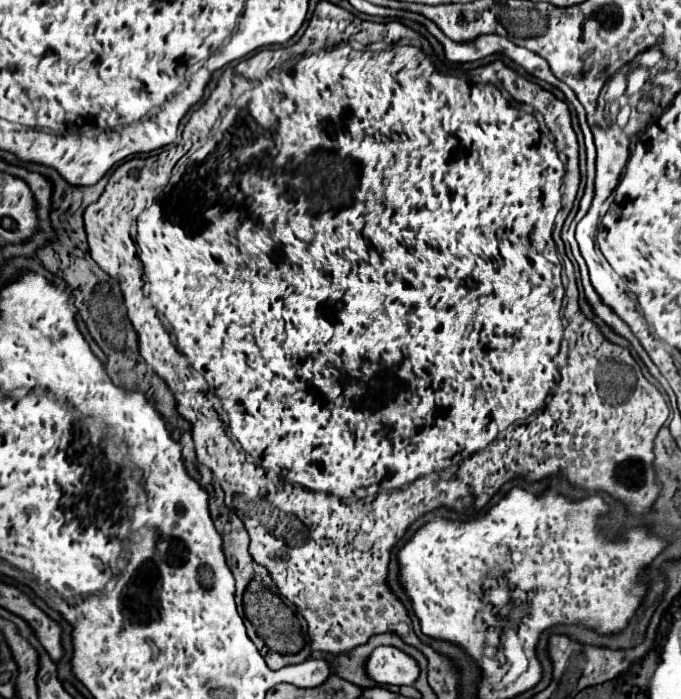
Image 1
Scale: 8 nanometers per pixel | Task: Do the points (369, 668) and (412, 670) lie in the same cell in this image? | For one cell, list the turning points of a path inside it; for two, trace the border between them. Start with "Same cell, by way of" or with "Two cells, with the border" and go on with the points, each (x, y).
Same cell, by way of (388, 668), (403, 662)

